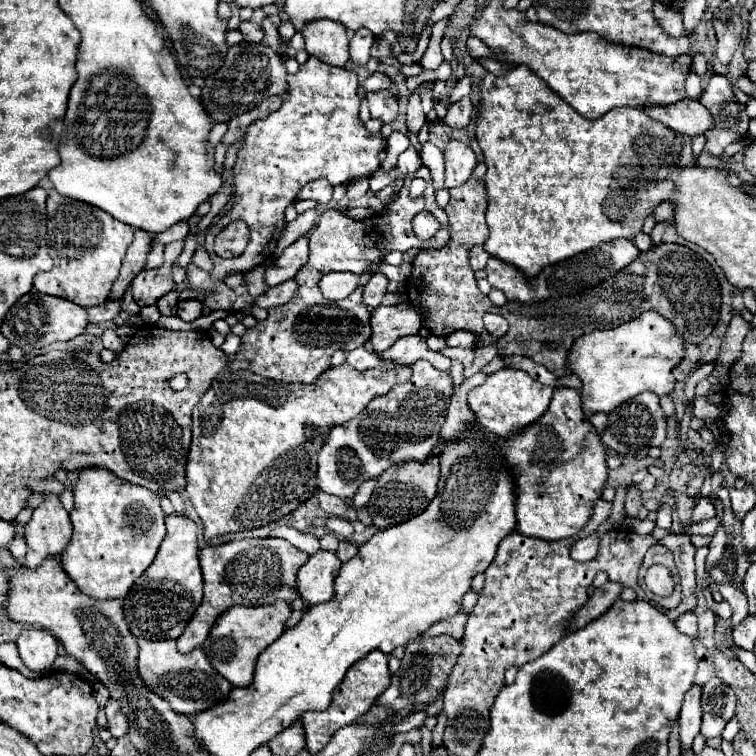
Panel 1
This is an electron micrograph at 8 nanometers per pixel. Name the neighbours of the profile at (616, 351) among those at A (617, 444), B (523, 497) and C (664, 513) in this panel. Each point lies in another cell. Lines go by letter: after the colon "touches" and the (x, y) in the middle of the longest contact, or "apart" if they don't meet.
A: touches (633, 397)
B: touches (581, 403)
C: apart

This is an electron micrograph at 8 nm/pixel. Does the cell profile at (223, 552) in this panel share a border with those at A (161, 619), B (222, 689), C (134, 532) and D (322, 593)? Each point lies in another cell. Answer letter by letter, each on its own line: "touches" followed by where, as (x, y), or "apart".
A: touches (202, 594)
B: touches (182, 652)
C: apart
D: touches (295, 577)

